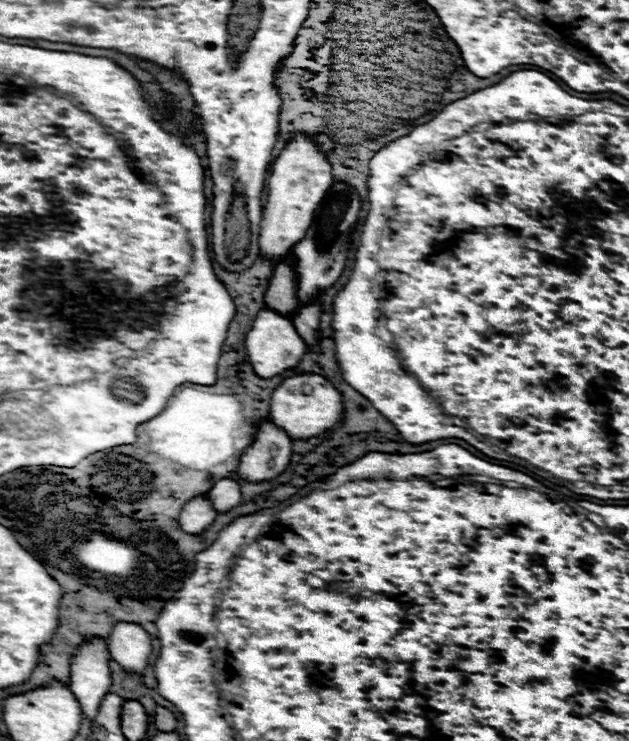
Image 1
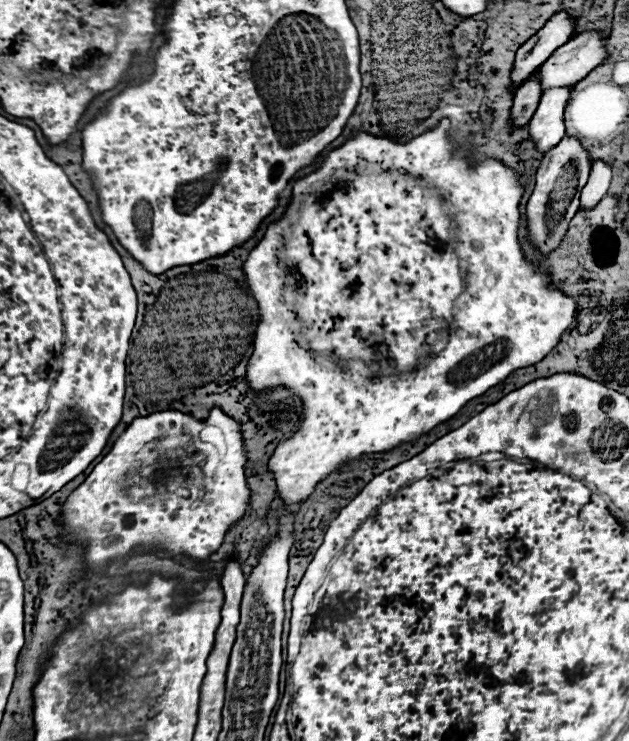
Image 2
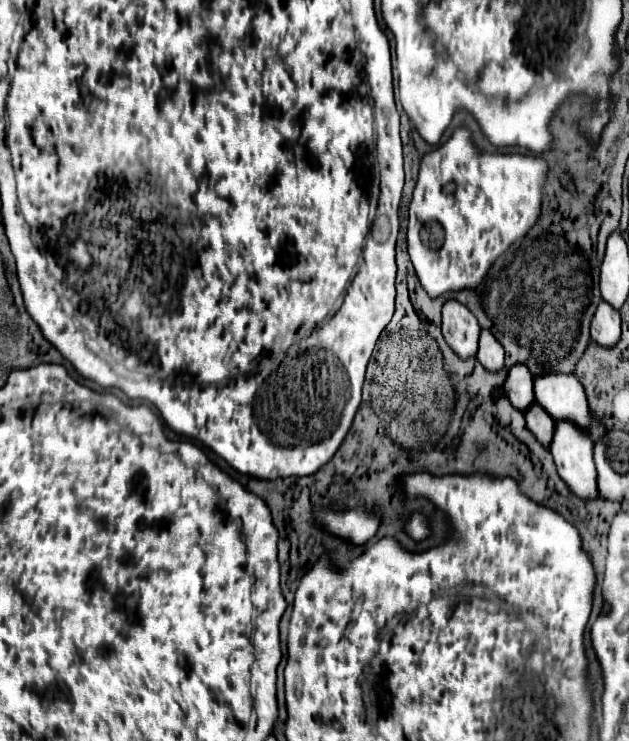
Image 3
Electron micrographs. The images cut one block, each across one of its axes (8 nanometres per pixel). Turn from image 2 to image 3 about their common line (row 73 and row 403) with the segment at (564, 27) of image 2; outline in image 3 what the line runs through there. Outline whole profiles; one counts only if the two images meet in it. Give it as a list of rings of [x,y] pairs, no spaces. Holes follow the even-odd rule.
[[[522,364],[510,368],[504,390],[514,408],[518,408],[520,412],[524,412],[526,408],[530,408],[530,404],[534,404],[534,376]]]

